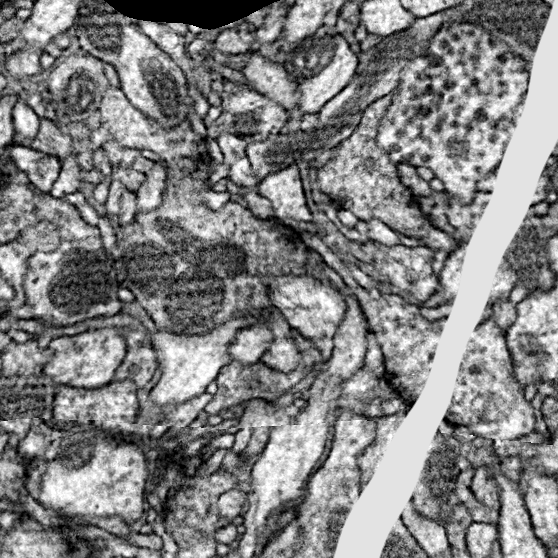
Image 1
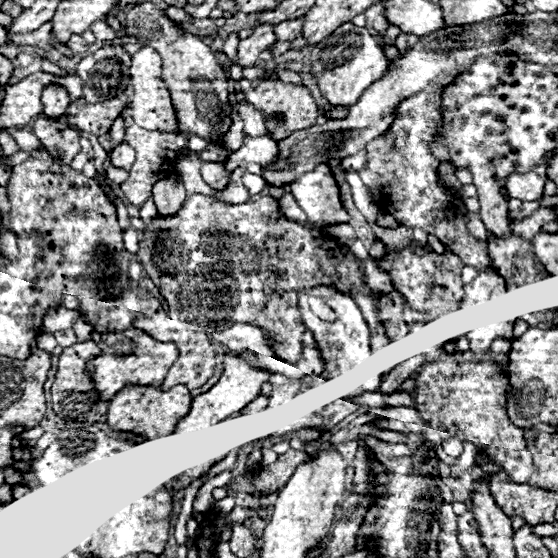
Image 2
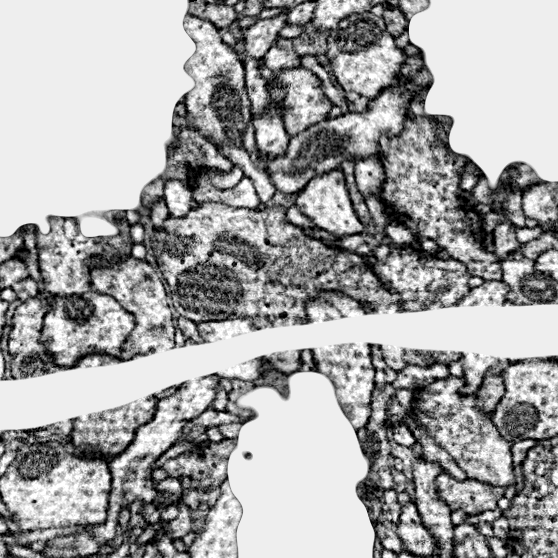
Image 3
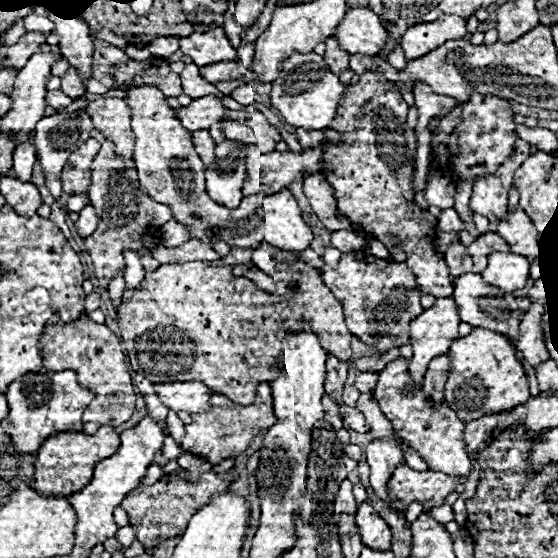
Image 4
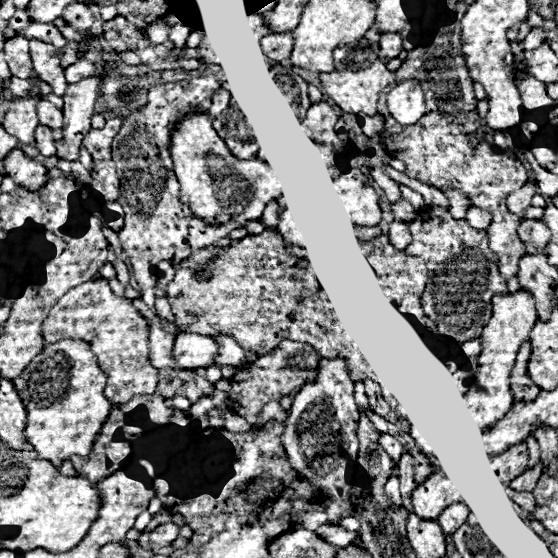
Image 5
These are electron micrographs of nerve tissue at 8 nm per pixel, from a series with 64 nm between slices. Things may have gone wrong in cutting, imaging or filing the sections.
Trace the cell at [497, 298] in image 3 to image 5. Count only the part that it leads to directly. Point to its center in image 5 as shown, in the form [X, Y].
[481, 408]

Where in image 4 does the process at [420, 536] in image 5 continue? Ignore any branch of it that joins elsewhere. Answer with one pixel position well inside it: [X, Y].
[376, 531]

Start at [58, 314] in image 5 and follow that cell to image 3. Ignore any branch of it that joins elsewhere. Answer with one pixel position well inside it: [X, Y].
[134, 284]

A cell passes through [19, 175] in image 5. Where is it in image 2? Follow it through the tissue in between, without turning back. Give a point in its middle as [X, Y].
[63, 141]

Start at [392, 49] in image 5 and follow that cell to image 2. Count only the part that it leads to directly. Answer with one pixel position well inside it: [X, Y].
[376, 15]

